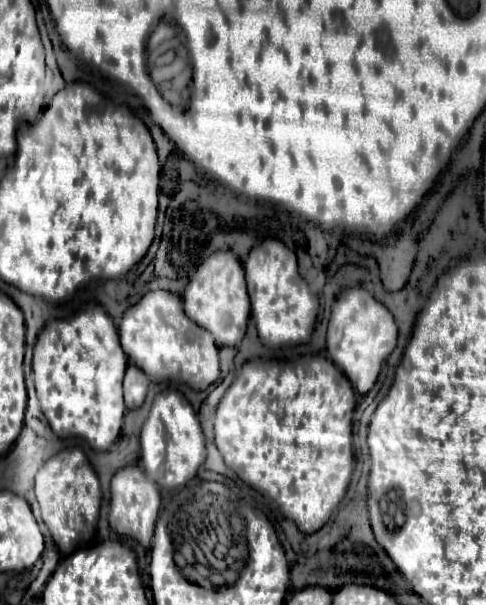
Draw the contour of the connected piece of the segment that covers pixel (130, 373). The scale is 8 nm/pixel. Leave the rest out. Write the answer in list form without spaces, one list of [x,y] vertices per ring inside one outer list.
[[[129,365],[123,379],[123,395],[127,409],[137,409],[143,405],[147,387],[149,387],[149,377],[141,373],[141,369],[137,369],[135,365]]]

